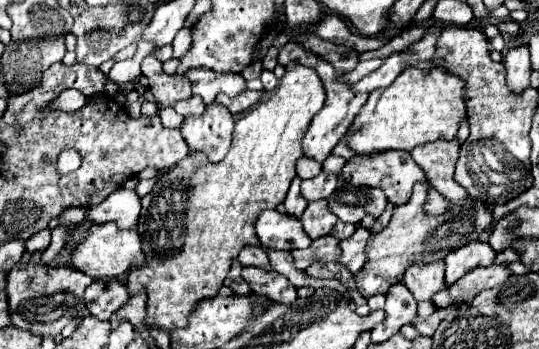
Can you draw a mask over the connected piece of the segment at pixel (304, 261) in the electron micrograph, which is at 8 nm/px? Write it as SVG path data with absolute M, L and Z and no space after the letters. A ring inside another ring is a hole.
M326 235L324 239L316 239L312 241L310 247L306 247L304 251L292 251L292 257L296 261L298 269L306 269L314 259L322 259L322 261L336 261L340 259L342 251L340 251L340 239L336 239L334 235Z

